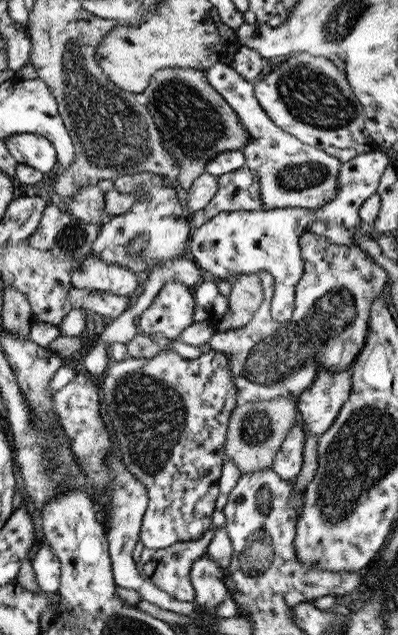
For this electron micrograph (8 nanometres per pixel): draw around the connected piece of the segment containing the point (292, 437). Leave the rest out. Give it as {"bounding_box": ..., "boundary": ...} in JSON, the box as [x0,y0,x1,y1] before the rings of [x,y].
{"bounding_box":[271,422,306,482],"boundary":[[[297,422],[277,451],[271,468],[286,481],[293,482],[299,476],[303,466],[303,449],[306,434],[300,422]]]}

